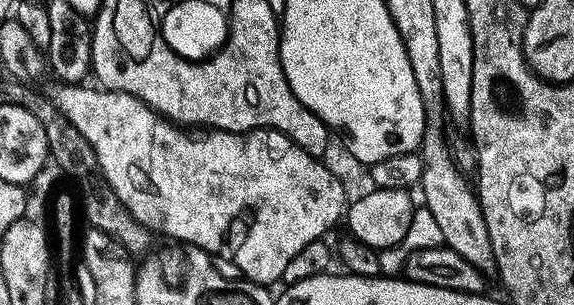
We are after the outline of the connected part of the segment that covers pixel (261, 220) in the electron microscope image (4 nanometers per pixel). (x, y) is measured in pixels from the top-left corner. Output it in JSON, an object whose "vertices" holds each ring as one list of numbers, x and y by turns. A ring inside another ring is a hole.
{"vertices":[[52,83,48,88,45,88,47,99,53,101,57,106,57,110,61,110,61,114,65,114,65,118,69,118,69,122,73,122,73,126,77,126,77,130,81,130,81,134,85,134,89,146,93,146,93,150,97,154,97,162,101,162,101,170,105,174,109,186,115,191,117,198,121,198,121,202,129,210,129,214,133,214,136,222,143,224,153,234,159,235,160,232,163,236,172,236,173,239,180,240,183,246,199,248,210,254,212,258,218,258,220,261,222,261,221,259,232,260,235,263,236,270,239,271,236,273,242,274,252,284,262,284,264,286,279,284,293,258,297,258,311,243,317,243,329,237,327,235,338,224,341,224,341,221,346,217,349,207,346,186,323,165,324,161,322,159,301,150,301,146,297,146,285,134,272,132,265,128,259,128,255,132,246,134,217,132,214,130,208,131,206,134,192,134,190,131,172,124,171,121,153,111,149,105,142,104,140,100,129,94,108,92,100,90,98,87,95,87,95,89,77,84]]}

